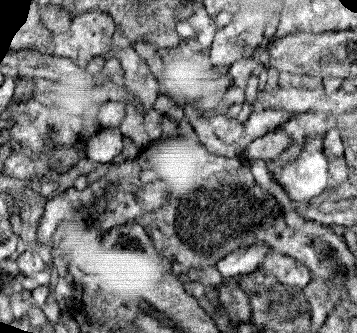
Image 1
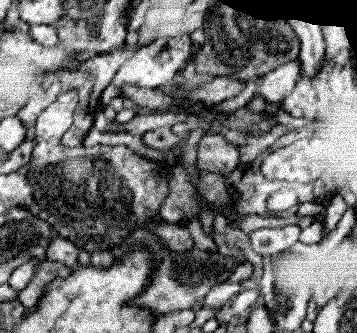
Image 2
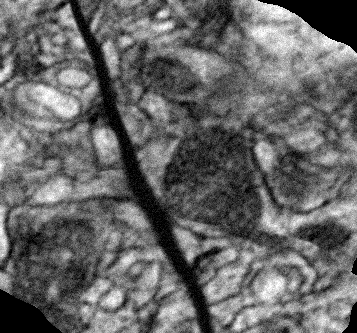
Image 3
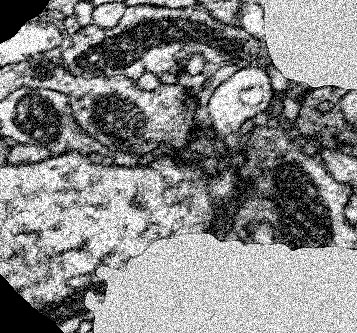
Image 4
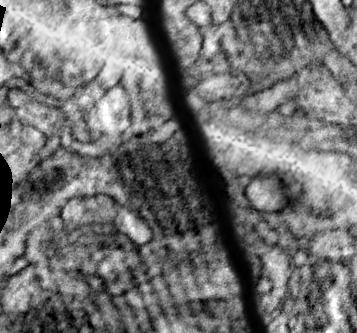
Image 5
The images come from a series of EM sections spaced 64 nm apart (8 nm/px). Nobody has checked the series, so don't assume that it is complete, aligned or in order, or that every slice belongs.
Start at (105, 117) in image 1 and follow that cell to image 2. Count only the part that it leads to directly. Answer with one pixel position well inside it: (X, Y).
(215, 154)

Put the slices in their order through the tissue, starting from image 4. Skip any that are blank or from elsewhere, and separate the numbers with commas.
4, 2, 3, 5, 1

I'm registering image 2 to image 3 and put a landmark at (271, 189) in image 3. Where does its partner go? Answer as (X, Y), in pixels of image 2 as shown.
(37, 220)

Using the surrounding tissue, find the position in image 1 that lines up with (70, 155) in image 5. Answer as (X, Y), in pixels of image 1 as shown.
(327, 229)

